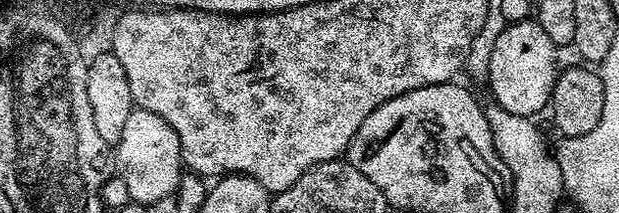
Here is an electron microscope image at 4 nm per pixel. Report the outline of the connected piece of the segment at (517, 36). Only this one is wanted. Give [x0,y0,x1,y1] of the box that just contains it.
[489,18,559,117]

